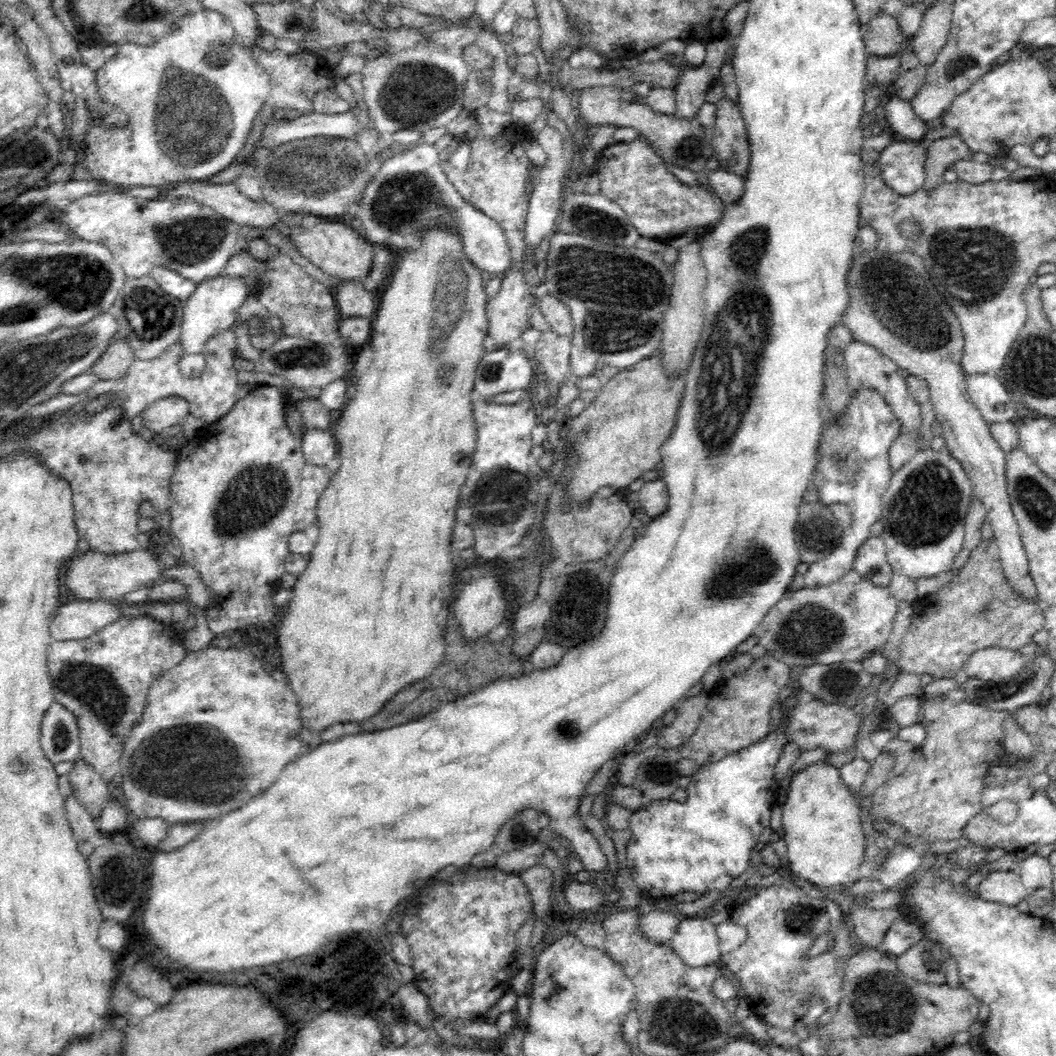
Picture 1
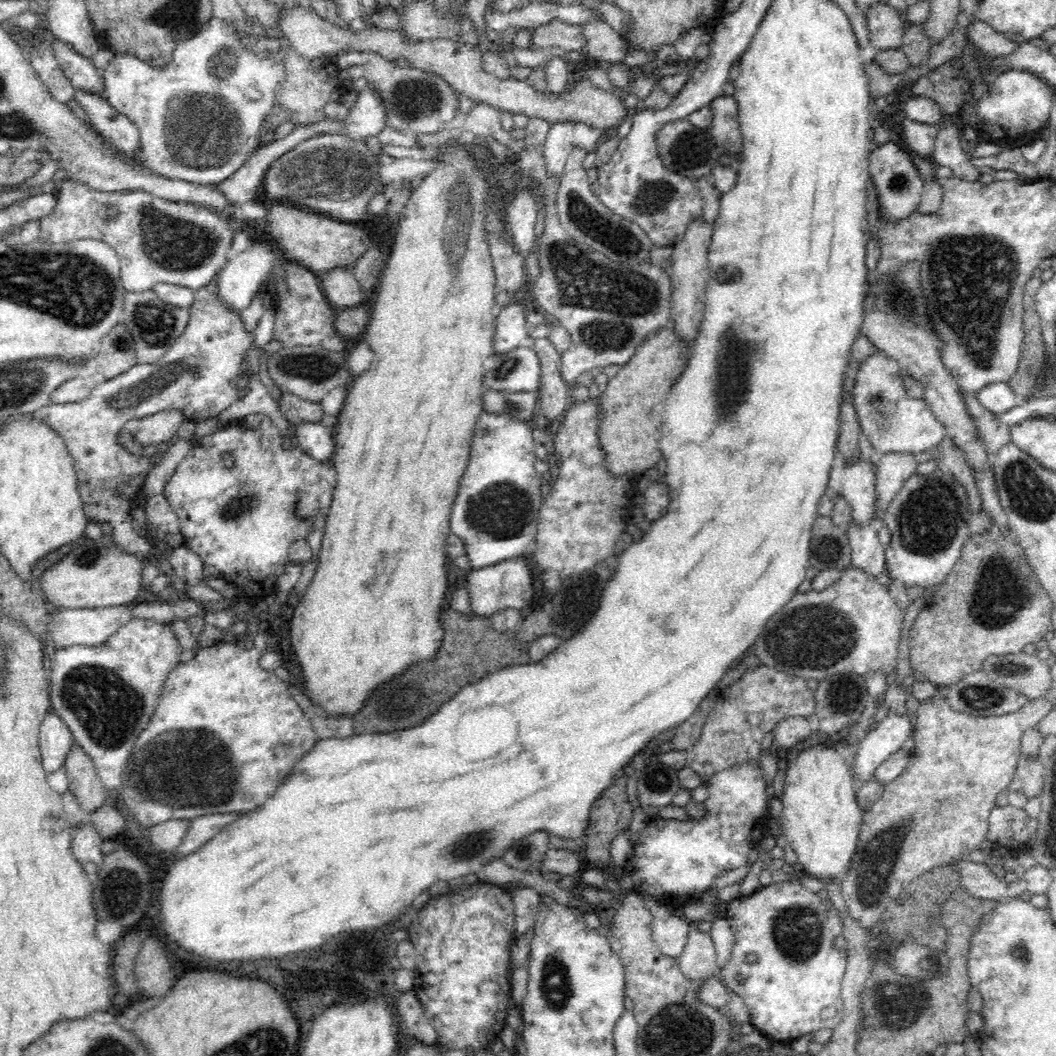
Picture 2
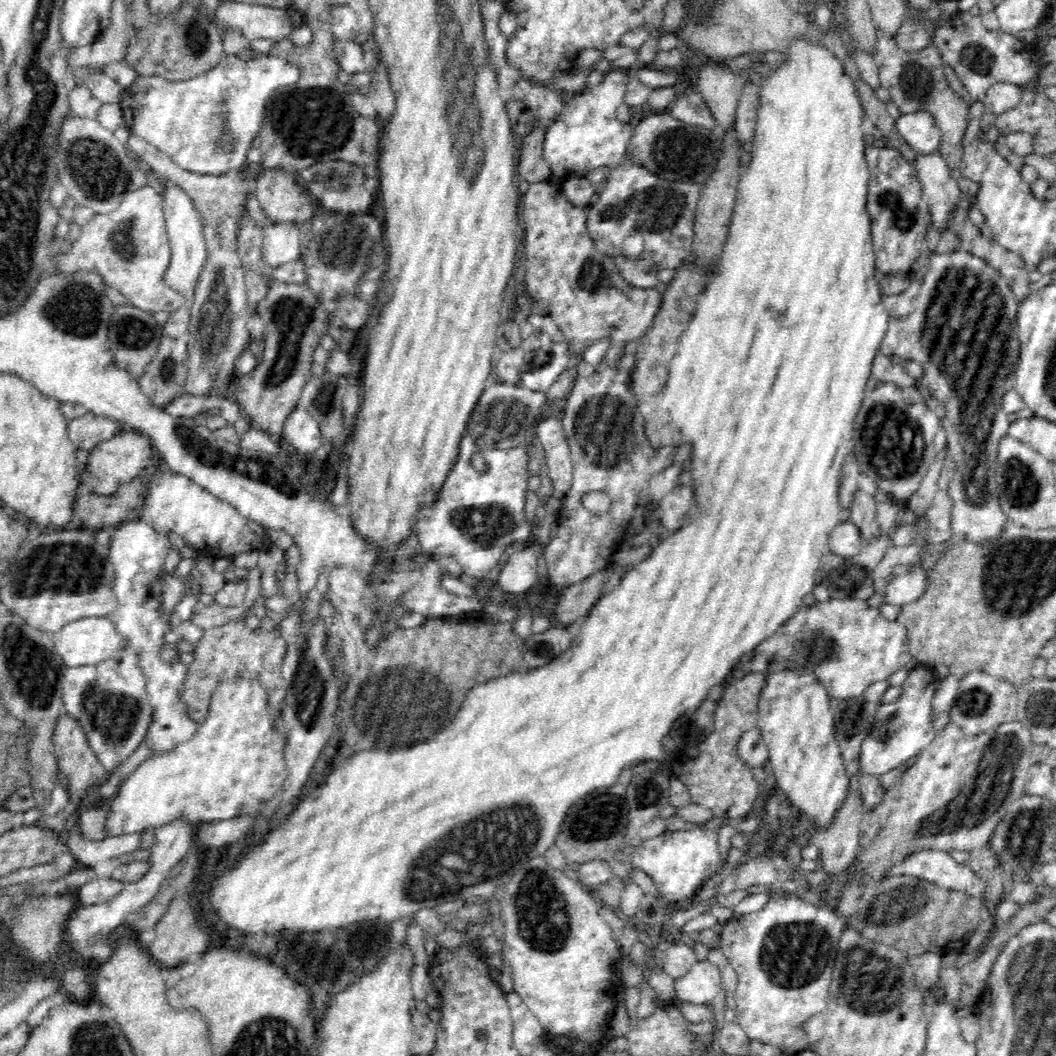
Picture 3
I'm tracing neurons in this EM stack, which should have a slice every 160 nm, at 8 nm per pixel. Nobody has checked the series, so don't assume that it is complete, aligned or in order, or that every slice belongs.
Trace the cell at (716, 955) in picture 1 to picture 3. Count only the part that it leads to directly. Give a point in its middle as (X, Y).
(702, 986)

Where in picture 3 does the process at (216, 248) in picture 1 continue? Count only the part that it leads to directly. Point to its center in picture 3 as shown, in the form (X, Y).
(129, 247)

